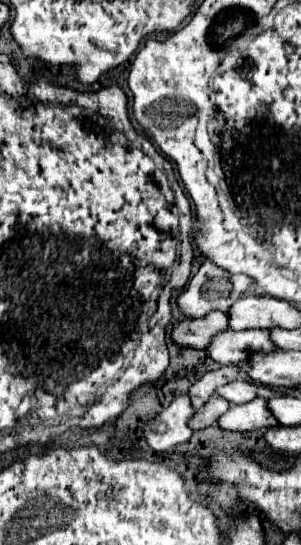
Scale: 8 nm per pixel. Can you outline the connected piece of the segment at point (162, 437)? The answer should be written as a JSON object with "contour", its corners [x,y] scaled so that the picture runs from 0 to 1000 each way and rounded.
{"contour":[[[581,725],[581,732],[508,769],[475,780],[475,802],[508,828],[555,828],[635,806],[621,769],[635,769],[635,739],[621,725]]]}

